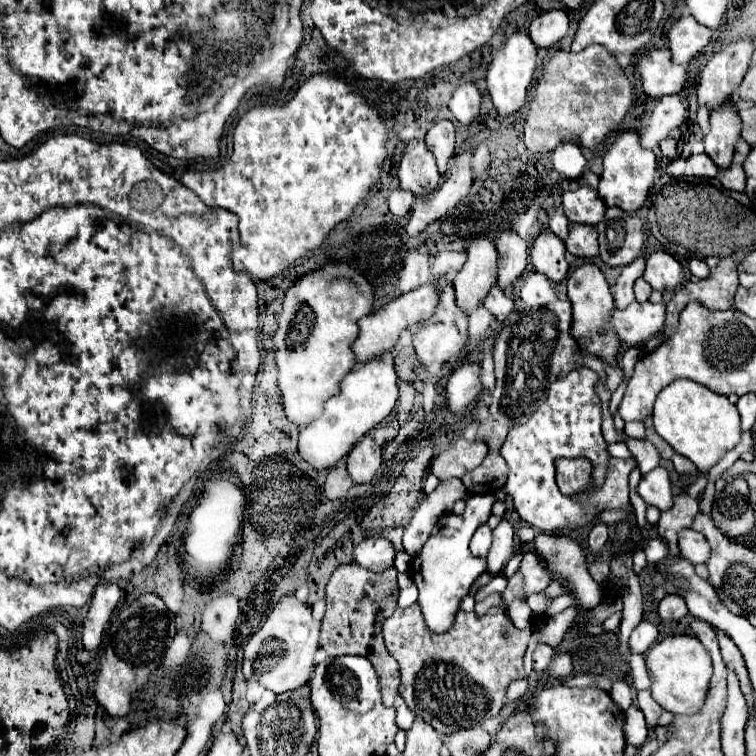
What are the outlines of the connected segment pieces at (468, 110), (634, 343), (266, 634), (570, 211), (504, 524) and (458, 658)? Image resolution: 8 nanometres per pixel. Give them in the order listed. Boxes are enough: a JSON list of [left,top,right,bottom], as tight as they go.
[[448,81,482,125],[610,303,666,347],[244,593,320,693],[562,187,606,225],[486,519,514,575],[382,603,532,733]]

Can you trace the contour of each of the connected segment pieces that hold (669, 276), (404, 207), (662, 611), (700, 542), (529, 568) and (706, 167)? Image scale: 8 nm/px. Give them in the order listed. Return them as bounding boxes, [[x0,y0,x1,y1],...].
[[644,251,684,291],[388,189,414,217],[658,595,688,621],[678,529,710,565],[520,553,552,595],[684,153,718,179]]

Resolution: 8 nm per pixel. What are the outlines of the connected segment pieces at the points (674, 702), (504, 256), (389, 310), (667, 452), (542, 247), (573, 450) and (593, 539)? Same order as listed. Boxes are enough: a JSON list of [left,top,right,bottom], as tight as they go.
[[646,635,712,715],[496,229,528,287],[354,283,438,365],[644,417,674,459],[530,231,568,283],[500,367,610,533],[588,523,608,553]]

